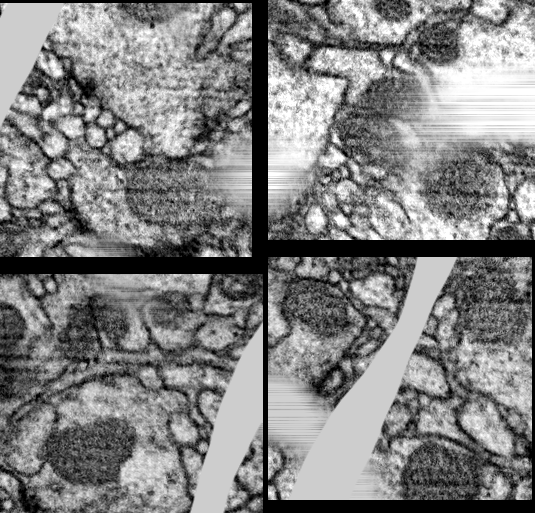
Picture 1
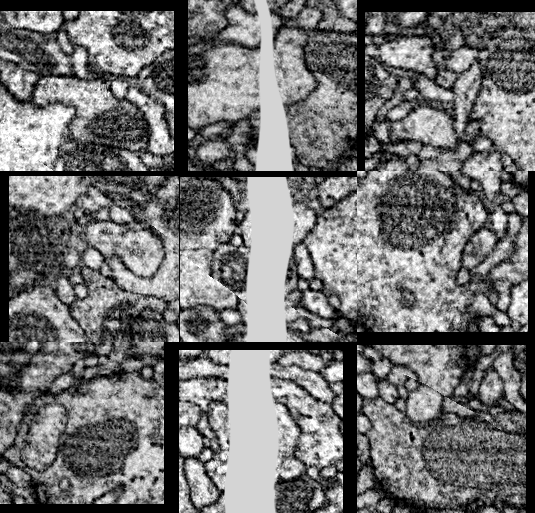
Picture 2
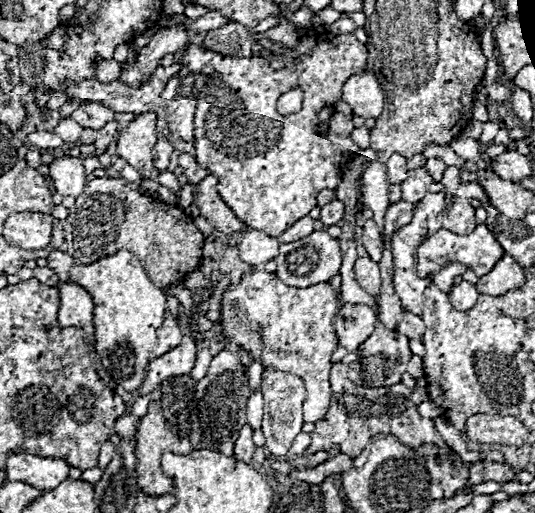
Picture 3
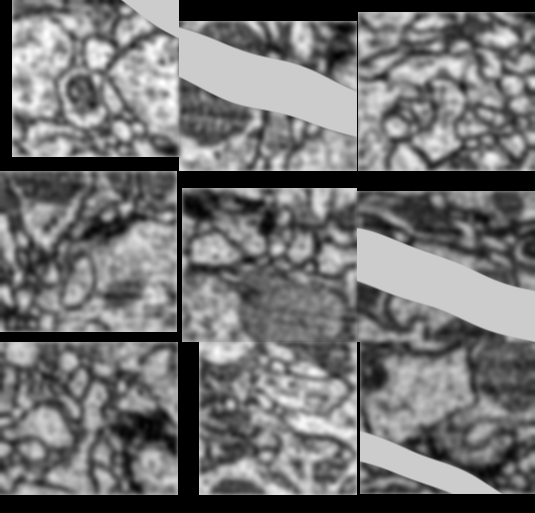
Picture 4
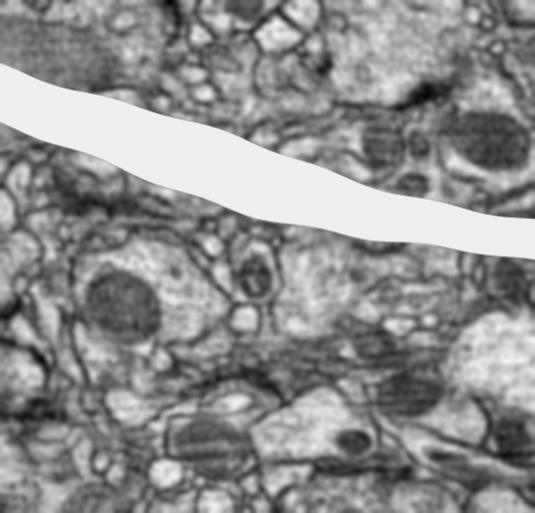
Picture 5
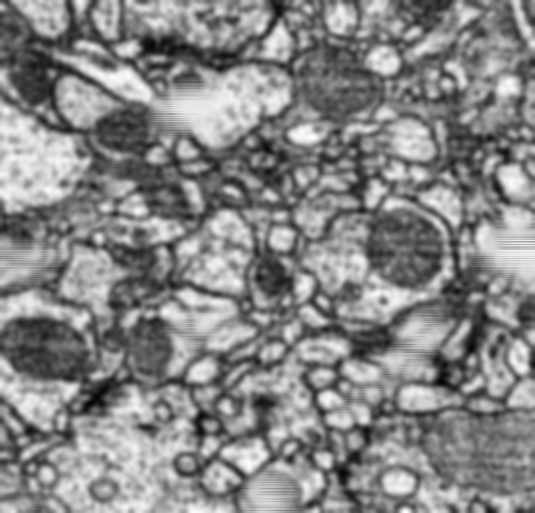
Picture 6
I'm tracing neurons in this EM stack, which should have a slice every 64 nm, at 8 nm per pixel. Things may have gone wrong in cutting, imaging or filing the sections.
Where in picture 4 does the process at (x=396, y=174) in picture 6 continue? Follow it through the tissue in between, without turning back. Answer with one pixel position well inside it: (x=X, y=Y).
(x=33, y=453)

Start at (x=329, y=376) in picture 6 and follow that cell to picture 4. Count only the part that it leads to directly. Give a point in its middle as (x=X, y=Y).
(x=492, y=66)

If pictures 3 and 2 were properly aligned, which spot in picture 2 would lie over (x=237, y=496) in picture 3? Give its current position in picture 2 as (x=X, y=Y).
(x=51, y=185)

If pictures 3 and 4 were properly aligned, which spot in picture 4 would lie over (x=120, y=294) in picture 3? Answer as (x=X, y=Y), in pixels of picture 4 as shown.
(x=435, y=383)

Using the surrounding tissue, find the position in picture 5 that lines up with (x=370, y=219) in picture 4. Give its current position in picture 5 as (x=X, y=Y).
(x=524, y=461)

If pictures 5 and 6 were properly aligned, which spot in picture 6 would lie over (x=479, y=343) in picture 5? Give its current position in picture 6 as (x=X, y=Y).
(x=56, y=177)

